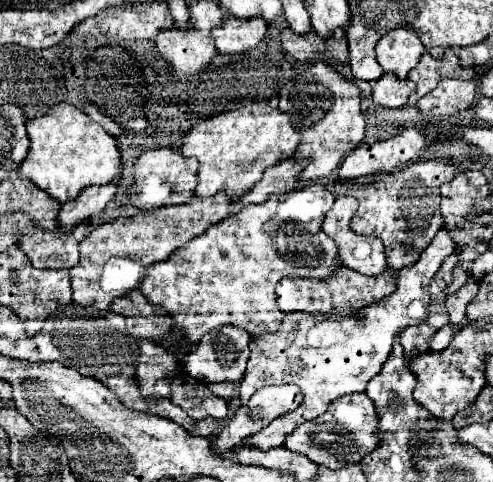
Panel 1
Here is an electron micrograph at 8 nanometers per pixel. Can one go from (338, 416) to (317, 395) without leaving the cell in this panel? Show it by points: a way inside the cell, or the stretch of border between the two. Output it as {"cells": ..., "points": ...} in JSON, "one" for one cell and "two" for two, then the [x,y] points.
{"cells":"two","points":[[297,431],[302,424],[308,423],[308,420],[318,419],[318,416],[329,411],[330,404],[333,404],[334,400],[345,395],[365,393]]}

